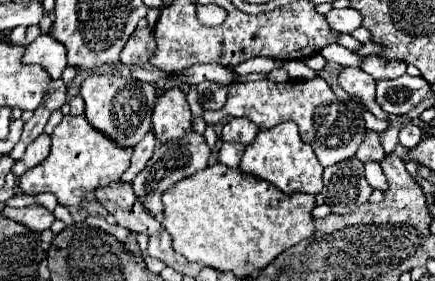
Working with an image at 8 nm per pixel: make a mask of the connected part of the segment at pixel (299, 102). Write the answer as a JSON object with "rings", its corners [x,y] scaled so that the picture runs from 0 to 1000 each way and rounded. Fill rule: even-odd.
{"rings":[[[743,278],[720,285],[660,285],[646,299],[618,292],[618,285],[591,285],[591,292],[536,292],[526,306],[526,349],[522,370],[499,395],[469,391],[457,370],[453,302],[437,306],[430,331],[430,359],[444,420],[462,416],[476,441],[490,441],[508,420],[526,413],[568,413],[582,427],[595,456],[628,456],[641,434],[674,427],[687,448],[687,484],[697,505],[724,512],[720,541],[729,548],[733,577],[743,591],[775,584],[784,569],[798,569],[816,555],[830,498],[834,498],[834,427],[821,420],[821,391],[811,370],[784,363],[761,306]]]}

